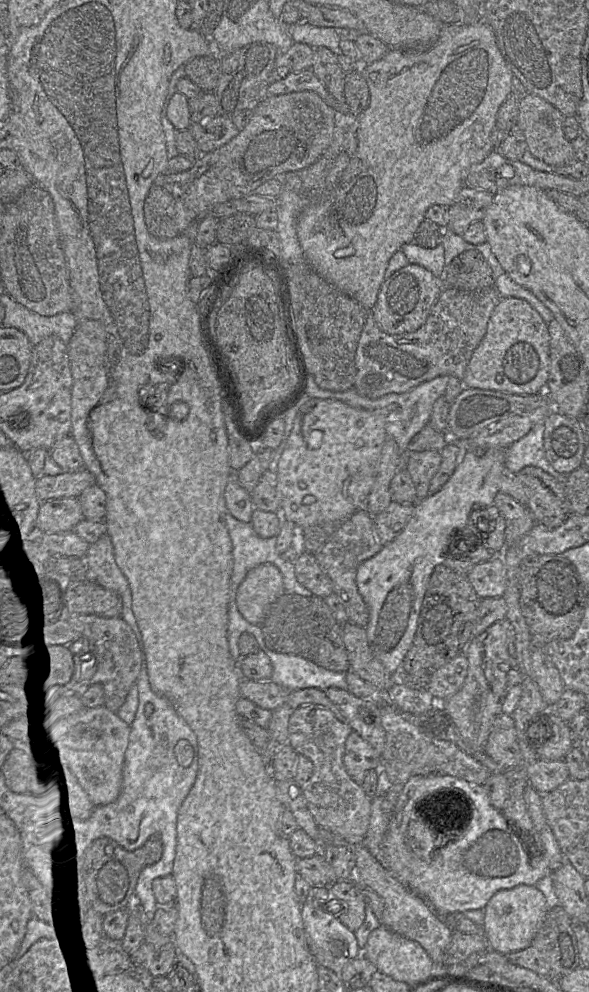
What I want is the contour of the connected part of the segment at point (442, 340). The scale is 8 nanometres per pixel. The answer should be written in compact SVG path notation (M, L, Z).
M495 286L477 291L445 287L424 325L415 332L395 335L380 330L371 311L368 311L355 354L357 372L353 388L363 397L377 399L389 393L405 393L438 376L454 376L462 380L474 350L486 333L489 318L501 298Z

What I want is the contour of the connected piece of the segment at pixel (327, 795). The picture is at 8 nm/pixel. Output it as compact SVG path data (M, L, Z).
M318 705L298 708L288 725L289 745L313 763L313 773L302 787L307 807L320 829L326 830L349 844L363 844L370 821L371 800L361 785L348 775L344 763L345 741L352 729L339 721L331 711Z

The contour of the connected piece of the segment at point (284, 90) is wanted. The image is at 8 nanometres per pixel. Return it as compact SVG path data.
M311 69L298 73L290 73L285 79L270 84L267 89L267 97L302 91L313 91L317 93L327 105L336 110L336 104L339 102L326 90Z

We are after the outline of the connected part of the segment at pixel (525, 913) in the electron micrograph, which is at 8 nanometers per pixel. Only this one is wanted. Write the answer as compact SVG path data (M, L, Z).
M520 884L497 891L485 906L483 929L489 948L505 955L528 947L541 927L547 911L545 896L535 885Z

